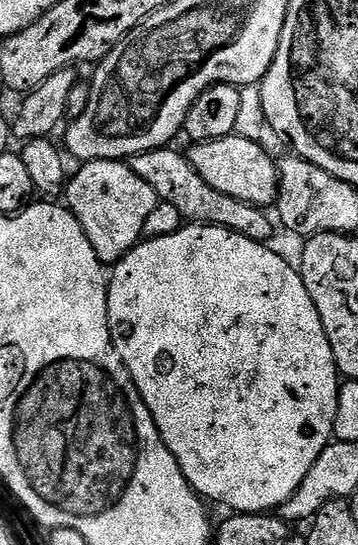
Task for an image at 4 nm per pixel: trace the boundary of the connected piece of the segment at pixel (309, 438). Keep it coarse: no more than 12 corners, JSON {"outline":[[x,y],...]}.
{"outline":[[145,238],[108,324],[209,504],[272,513],[342,379],[293,264]]}

